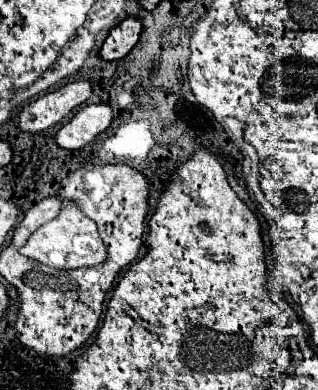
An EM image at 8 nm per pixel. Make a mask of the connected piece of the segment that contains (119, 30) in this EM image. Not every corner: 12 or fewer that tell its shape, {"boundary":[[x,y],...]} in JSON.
{"boundary":[[126,17],[100,49],[106,61],[122,59],[138,43],[142,21]]}

